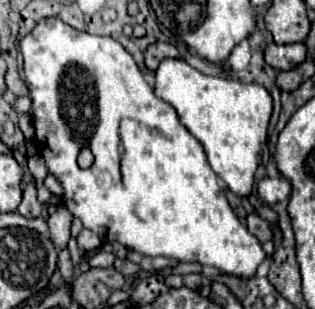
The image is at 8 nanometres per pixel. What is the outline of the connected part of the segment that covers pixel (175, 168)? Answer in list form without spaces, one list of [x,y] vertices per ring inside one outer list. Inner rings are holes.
[[[47,17],[19,41],[19,49],[23,55],[25,83],[33,103],[31,117],[35,141],[49,173],[55,175],[65,191],[65,207],[73,213],[73,217],[81,219],[83,227],[97,233],[103,241],[117,241],[127,249],[149,257],[211,265],[235,277],[255,275],[257,267],[265,259],[259,239],[249,233],[247,225],[237,219],[227,203],[217,175],[207,161],[203,145],[187,131],[187,127],[179,123],[177,111],[169,103],[155,97],[153,87],[147,85],[135,59],[119,41],[89,35],[73,29],[61,19]],[[115,121],[115,133],[105,129],[105,125],[113,125]],[[81,147],[89,147],[95,155],[95,163],[89,169],[81,169],[77,165],[77,153]]]

